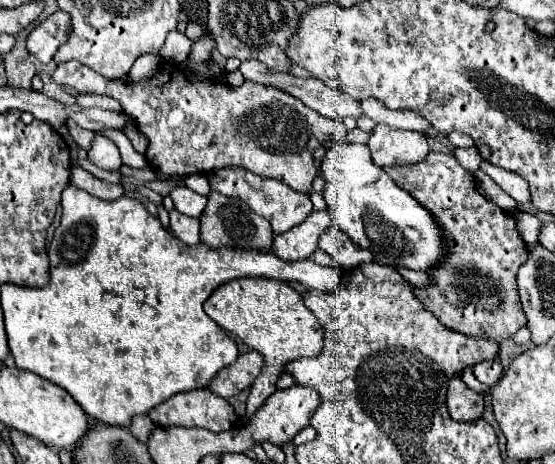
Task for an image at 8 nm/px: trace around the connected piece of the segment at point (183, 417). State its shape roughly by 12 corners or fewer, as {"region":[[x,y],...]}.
{"region":[[208,388],[178,392],[148,412],[158,426],[226,432],[238,416]]}

